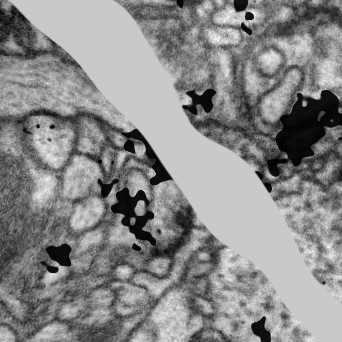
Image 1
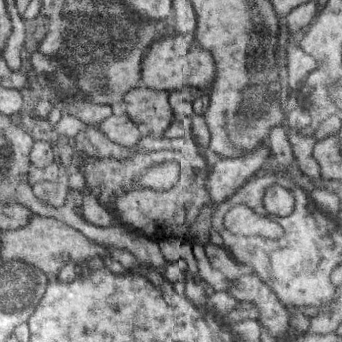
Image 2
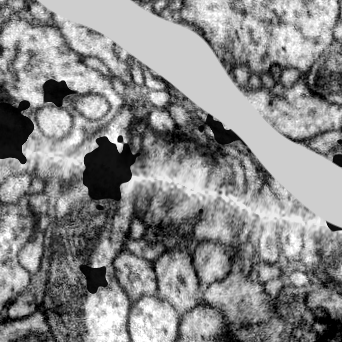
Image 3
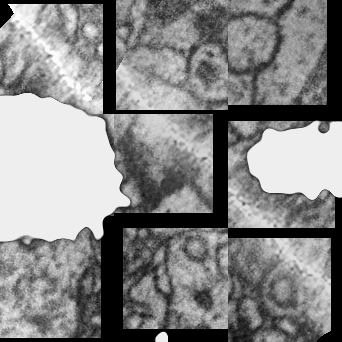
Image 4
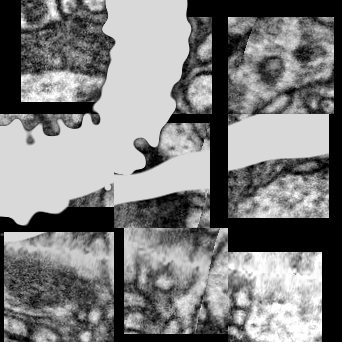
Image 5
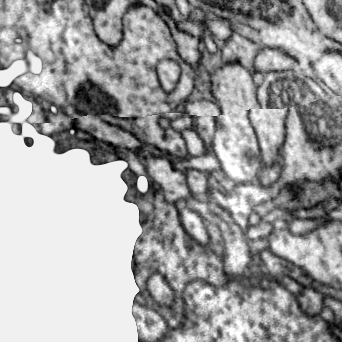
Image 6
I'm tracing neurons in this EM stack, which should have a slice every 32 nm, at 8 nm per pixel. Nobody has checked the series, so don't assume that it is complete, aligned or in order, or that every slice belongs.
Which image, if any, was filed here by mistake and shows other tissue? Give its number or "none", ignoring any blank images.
6

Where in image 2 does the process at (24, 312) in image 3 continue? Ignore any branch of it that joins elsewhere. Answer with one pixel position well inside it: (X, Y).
(301, 15)

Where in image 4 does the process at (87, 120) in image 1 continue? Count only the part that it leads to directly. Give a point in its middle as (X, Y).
(235, 95)

